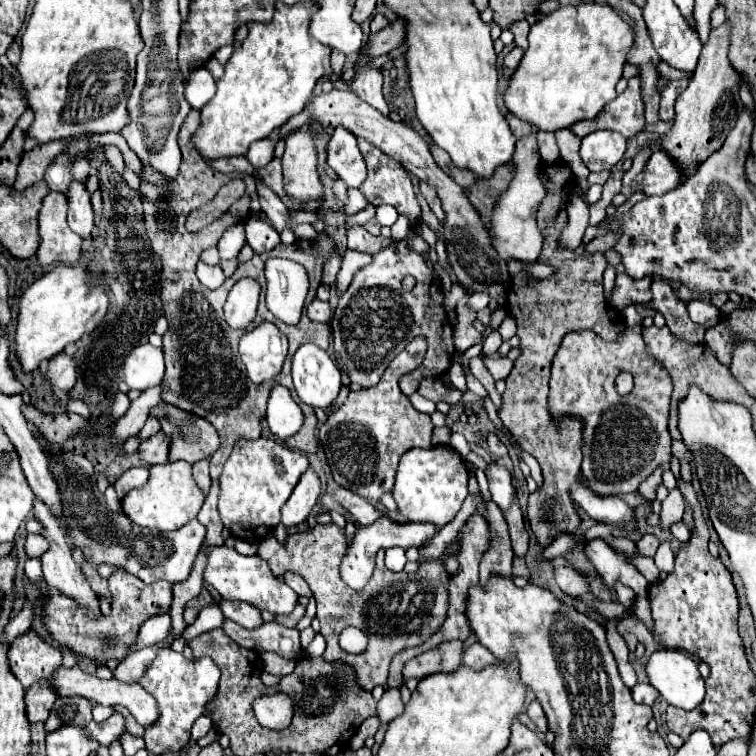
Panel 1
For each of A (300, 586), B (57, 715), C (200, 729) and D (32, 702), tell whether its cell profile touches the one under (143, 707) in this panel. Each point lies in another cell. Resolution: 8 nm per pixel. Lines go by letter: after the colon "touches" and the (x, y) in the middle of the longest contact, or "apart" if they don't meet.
A: apart
B: touches (79, 696)
C: apart
D: touches (51, 689)

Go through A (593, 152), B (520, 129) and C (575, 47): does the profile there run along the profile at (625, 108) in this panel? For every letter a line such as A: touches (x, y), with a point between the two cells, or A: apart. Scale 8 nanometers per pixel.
A: touches (606, 129)
B: apart
C: touches (595, 115)

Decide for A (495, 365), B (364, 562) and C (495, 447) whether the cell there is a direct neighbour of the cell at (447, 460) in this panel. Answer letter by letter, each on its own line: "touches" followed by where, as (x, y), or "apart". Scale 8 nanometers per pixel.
A: apart
B: touches (425, 521)
C: apart

